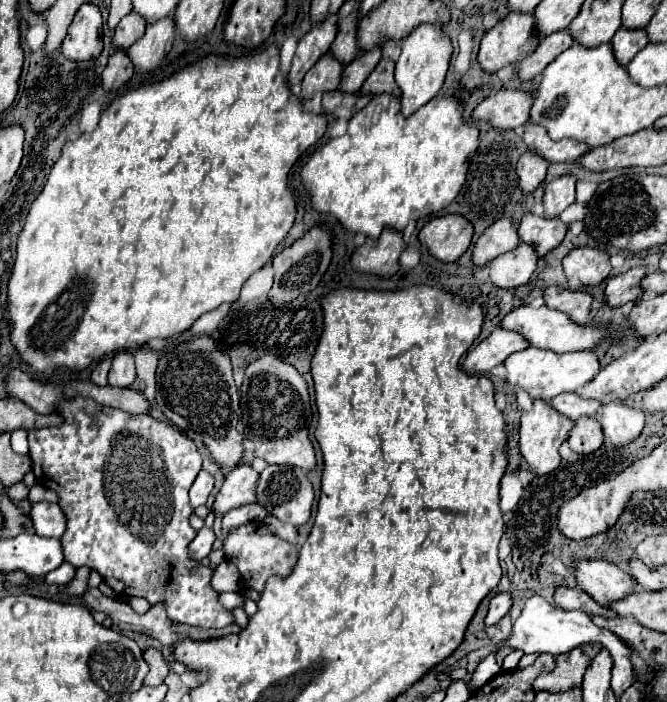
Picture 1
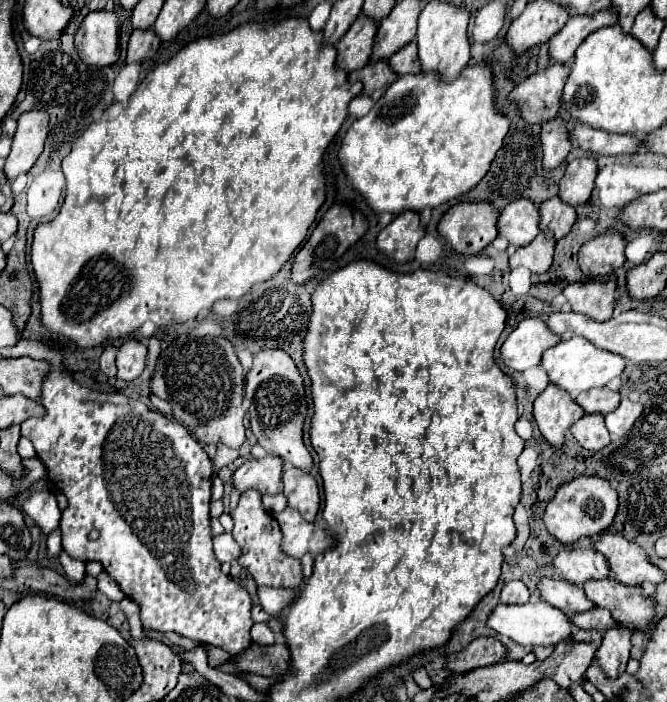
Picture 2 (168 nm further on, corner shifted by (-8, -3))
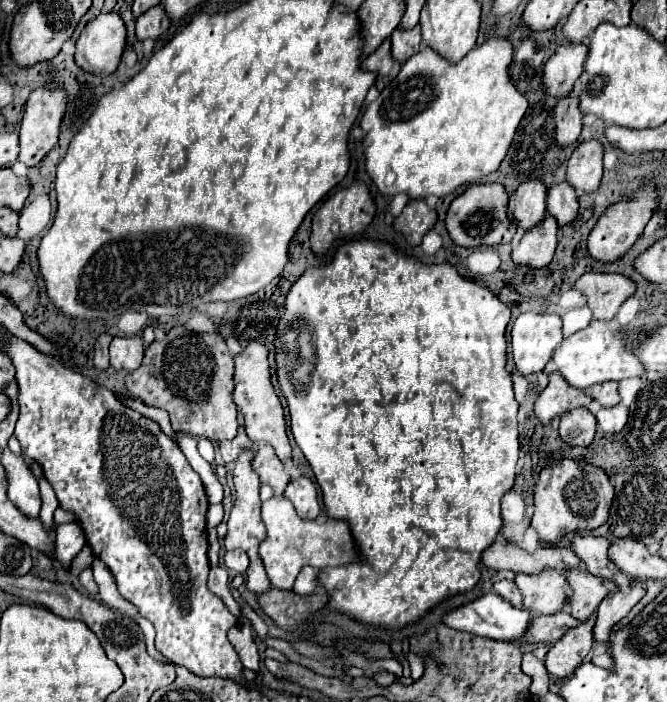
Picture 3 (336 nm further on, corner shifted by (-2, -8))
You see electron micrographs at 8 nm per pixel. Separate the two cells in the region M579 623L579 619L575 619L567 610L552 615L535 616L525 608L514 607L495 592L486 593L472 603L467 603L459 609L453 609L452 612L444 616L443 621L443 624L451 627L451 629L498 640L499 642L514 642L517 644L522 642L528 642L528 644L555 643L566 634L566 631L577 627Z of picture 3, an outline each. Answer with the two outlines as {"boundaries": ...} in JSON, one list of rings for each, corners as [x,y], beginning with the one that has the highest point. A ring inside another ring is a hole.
{"boundaries":[[[[495,592],[486,593],[467,603],[459,609],[453,609],[444,616],[443,624],[451,629],[478,635],[479,637],[498,640],[499,642],[522,643],[528,637],[529,630],[533,626],[533,614],[525,608],[514,607]]],[[[567,610],[552,615],[534,615],[533,626],[524,642],[528,644],[555,643],[566,634],[566,631],[577,627],[579,623],[579,619],[575,619]]]]}

